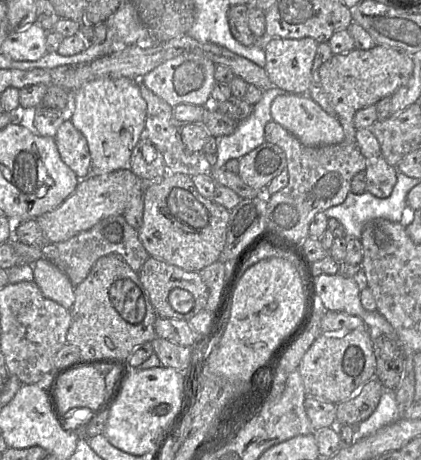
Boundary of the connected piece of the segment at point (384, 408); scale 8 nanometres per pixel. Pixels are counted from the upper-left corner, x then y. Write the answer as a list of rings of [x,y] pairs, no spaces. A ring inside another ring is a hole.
[[[384,388],[378,406],[371,416],[357,424],[358,426],[351,425],[354,430],[353,443],[402,417],[403,410],[396,402],[394,390]]]

